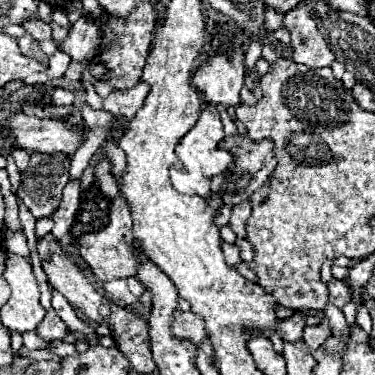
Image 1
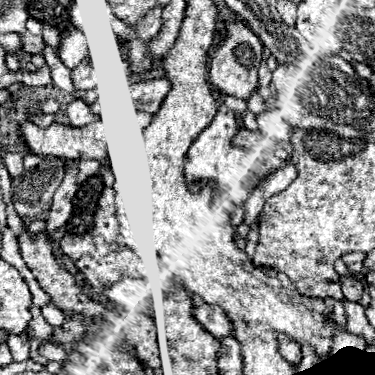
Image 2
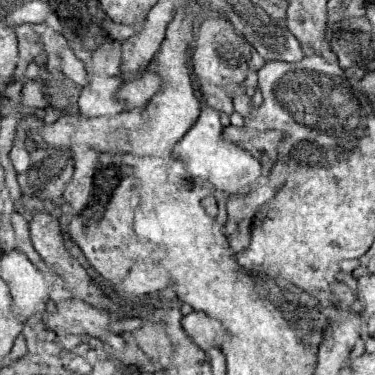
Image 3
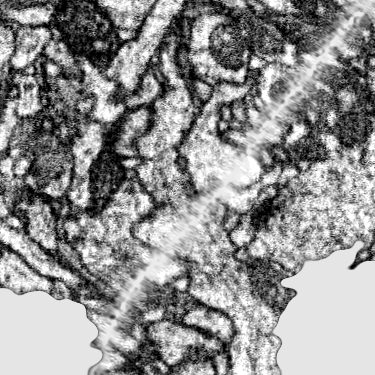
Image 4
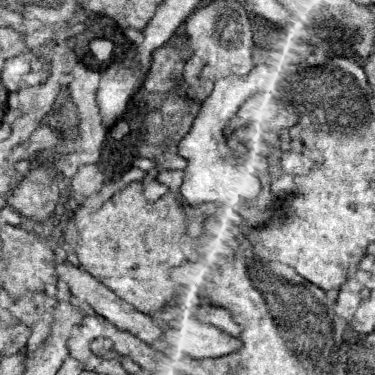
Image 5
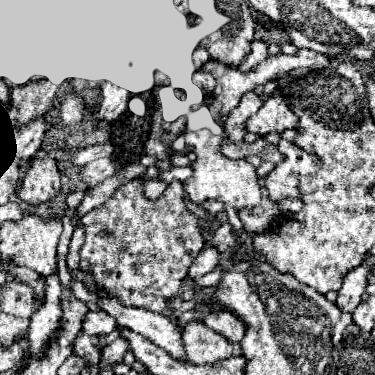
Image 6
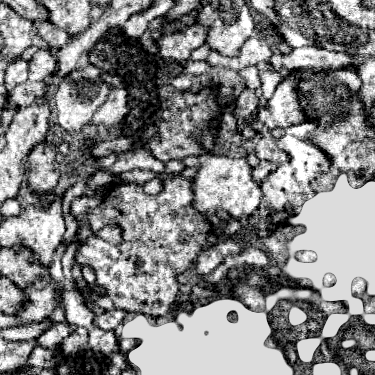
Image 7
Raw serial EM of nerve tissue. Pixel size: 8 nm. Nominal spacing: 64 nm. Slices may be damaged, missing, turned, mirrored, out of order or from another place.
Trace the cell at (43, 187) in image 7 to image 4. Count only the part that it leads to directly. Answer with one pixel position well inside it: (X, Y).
(41, 224)

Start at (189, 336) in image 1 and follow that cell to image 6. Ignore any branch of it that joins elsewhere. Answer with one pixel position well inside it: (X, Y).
(223, 322)

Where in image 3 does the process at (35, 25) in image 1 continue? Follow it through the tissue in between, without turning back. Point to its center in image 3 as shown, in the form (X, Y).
(54, 42)

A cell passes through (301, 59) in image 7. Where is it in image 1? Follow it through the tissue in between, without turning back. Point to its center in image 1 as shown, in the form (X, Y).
(199, 151)

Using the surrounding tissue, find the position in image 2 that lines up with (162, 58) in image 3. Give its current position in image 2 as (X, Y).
(176, 58)

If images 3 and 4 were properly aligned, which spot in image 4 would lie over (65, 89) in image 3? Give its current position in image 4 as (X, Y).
(63, 93)

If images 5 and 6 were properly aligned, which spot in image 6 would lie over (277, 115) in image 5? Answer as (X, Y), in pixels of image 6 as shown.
(276, 120)

